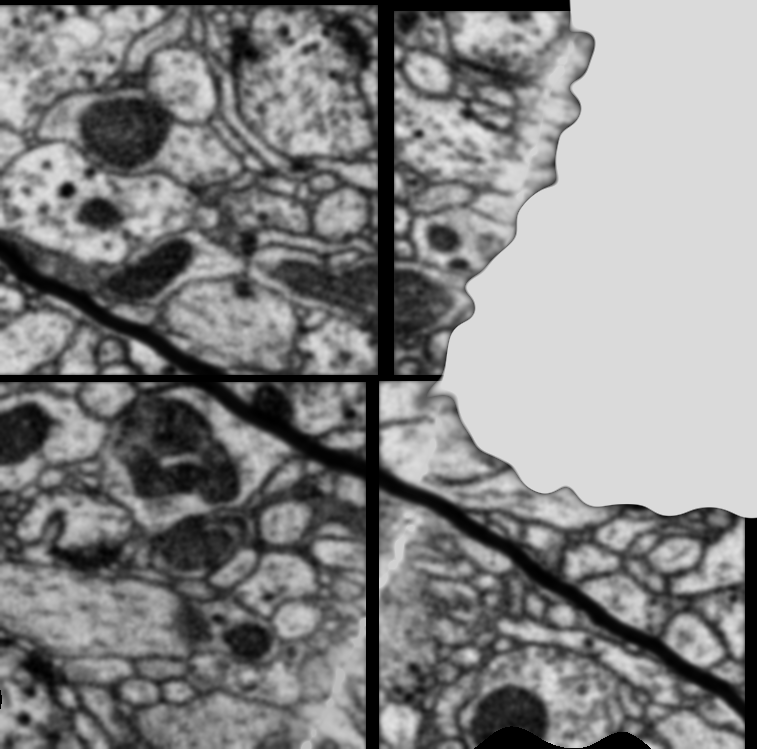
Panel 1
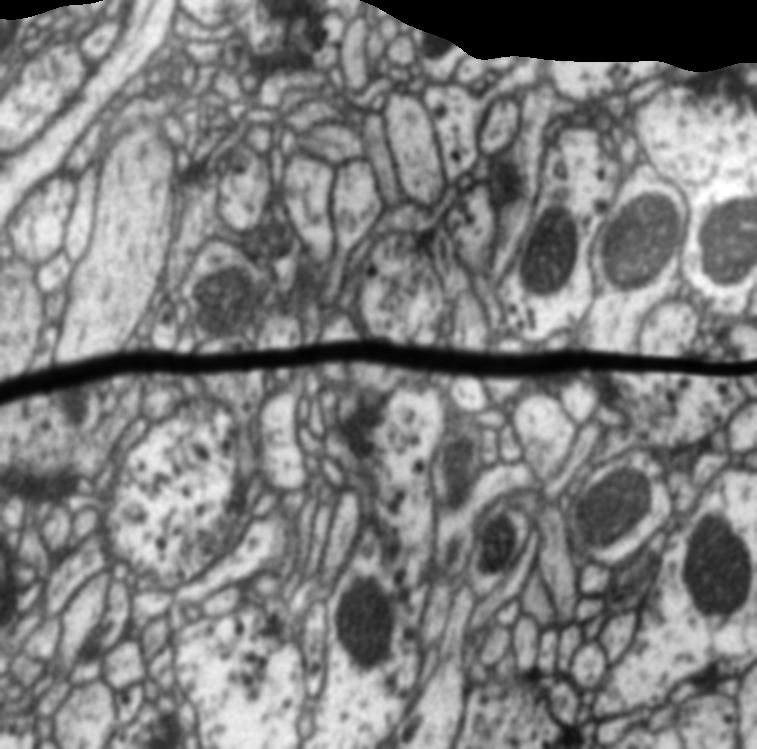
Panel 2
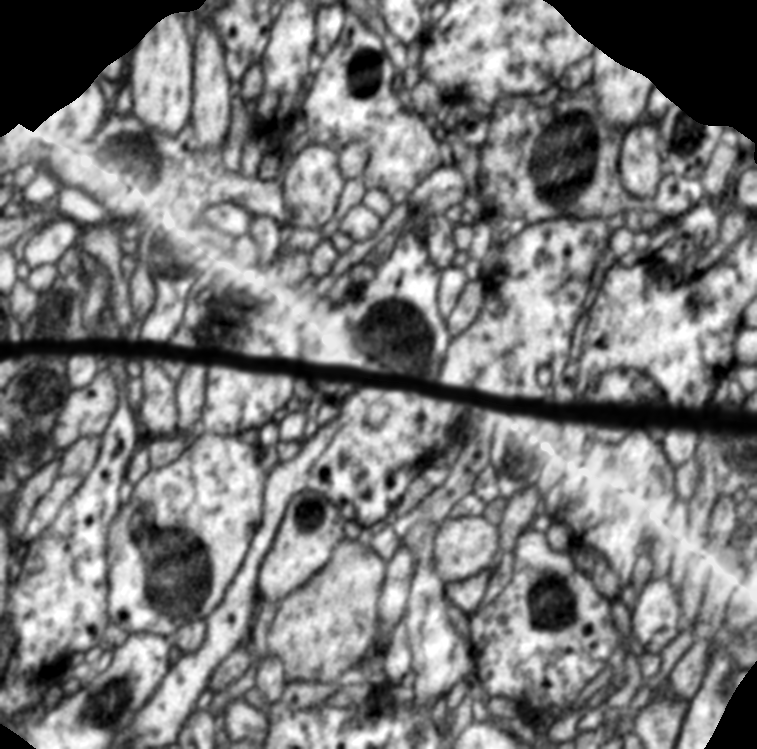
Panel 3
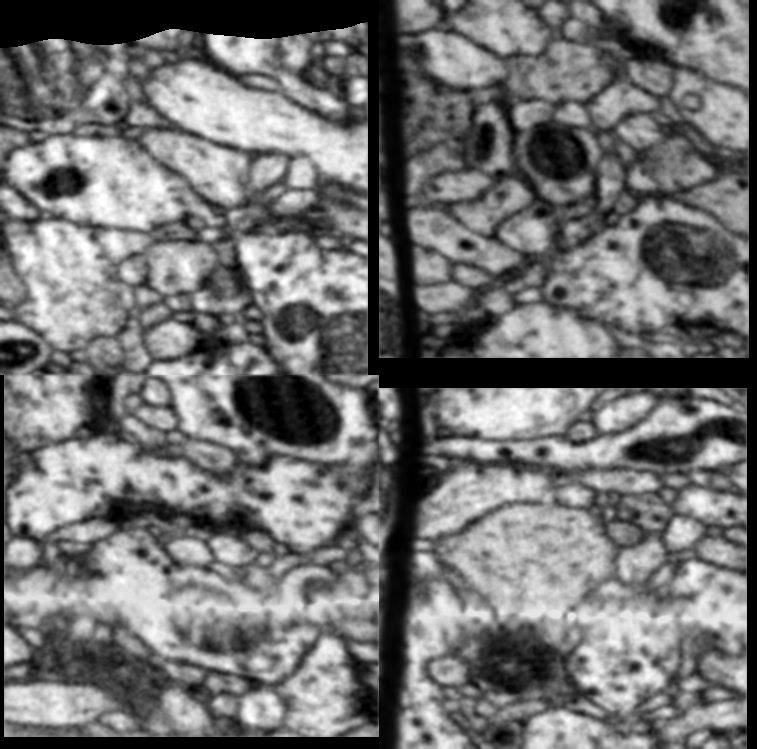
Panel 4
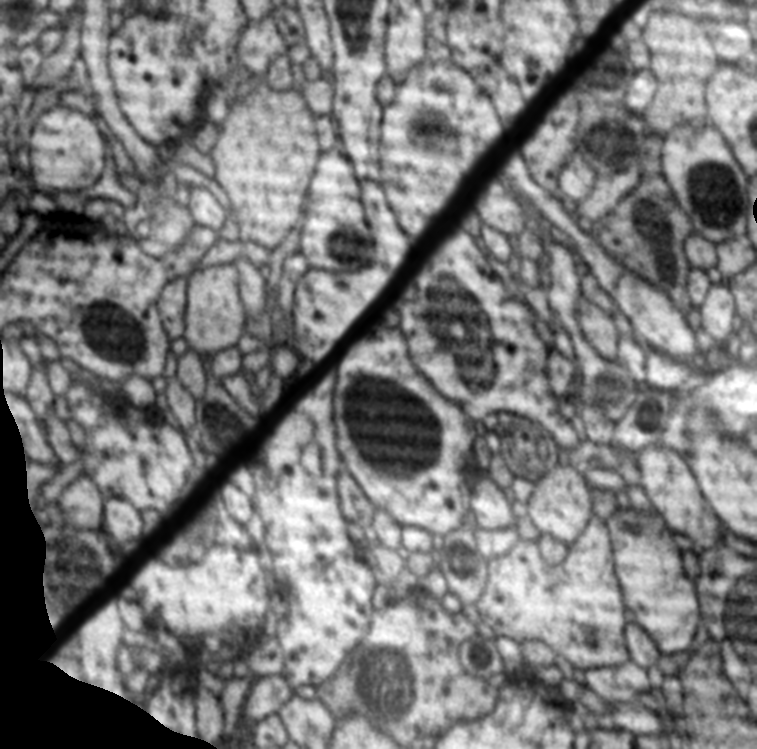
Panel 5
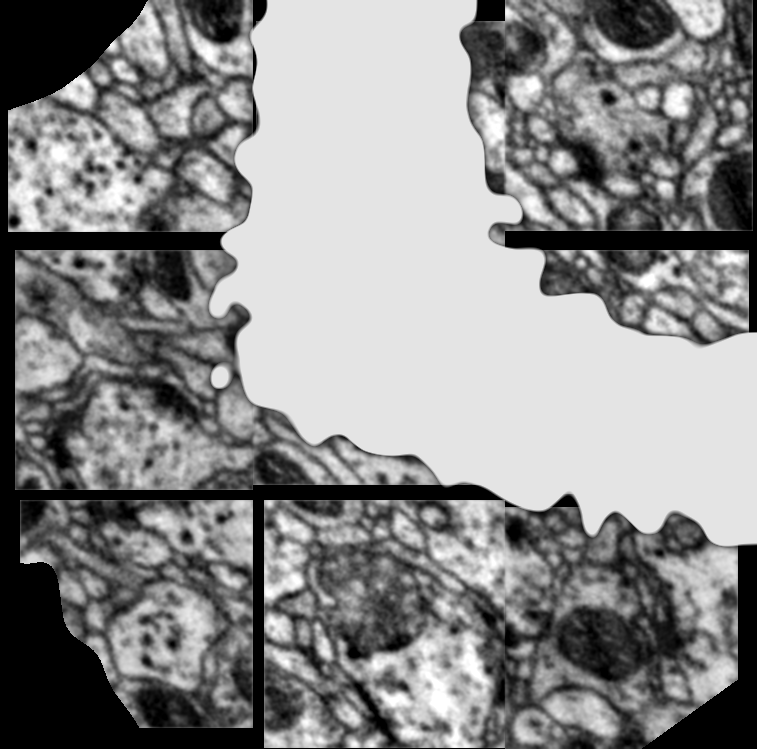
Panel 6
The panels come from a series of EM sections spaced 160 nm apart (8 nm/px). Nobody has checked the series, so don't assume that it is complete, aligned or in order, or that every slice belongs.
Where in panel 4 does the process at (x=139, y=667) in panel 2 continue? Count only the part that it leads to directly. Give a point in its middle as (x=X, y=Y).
(x=170, y=339)

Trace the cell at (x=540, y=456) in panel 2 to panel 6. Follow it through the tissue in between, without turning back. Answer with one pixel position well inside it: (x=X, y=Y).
(x=240, y=404)

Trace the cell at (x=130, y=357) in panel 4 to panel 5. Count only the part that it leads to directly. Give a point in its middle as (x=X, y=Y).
(x=491, y=544)

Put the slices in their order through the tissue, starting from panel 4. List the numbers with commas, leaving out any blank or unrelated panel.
4, 5, 3, 6, 1, 2

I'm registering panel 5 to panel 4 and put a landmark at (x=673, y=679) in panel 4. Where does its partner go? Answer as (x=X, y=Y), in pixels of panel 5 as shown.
(x=122, y=33)

